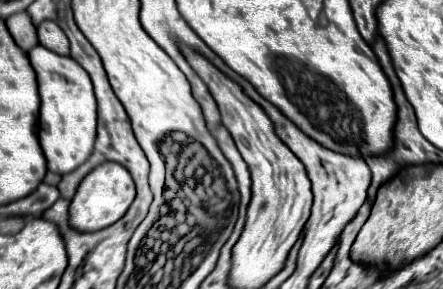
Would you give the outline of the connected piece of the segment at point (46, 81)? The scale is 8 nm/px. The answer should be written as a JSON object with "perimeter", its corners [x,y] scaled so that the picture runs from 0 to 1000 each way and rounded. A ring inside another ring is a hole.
{"perimeter":[[[90,152],[63,180],[63,201],[81,249],[90,318],[86,484],[104,547],[104,581],[122,602],[153,602],[172,588],[208,533],[212,512],[217,339],[208,318],[208,284],[194,263],[190,235],[158,194],[126,194]]]}

